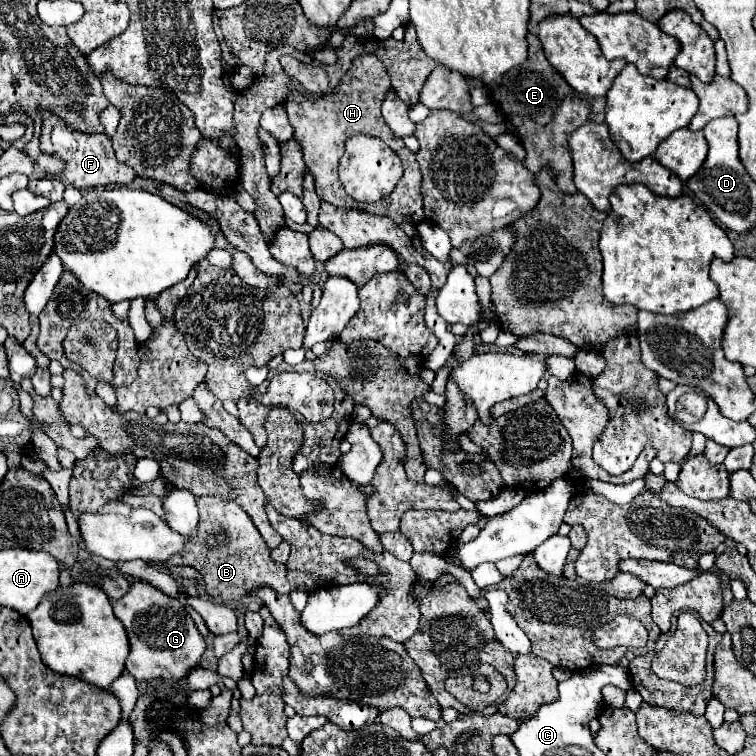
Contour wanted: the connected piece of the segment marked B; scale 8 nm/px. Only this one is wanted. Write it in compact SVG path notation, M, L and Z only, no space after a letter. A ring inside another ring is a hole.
M202 496L202 498L198 498L198 510L200 510L200 522L198 522L198 534L194 536L194 542L188 544L172 560L168 560L166 564L158 564L158 566L170 568L176 564L188 564L188 566L196 568L204 578L206 594L220 598L224 604L238 602L240 598L248 596L254 588L262 588L262 586L270 586L278 594L290 594L292 590L302 590L302 592L316 590L316 578L312 574L288 570L282 564L272 562L270 550L266 548L260 532L252 524L250 516L234 500ZM216 530L228 532L230 544L224 548L218 548L214 552L206 552L204 538L206 538L206 534L212 534Z

